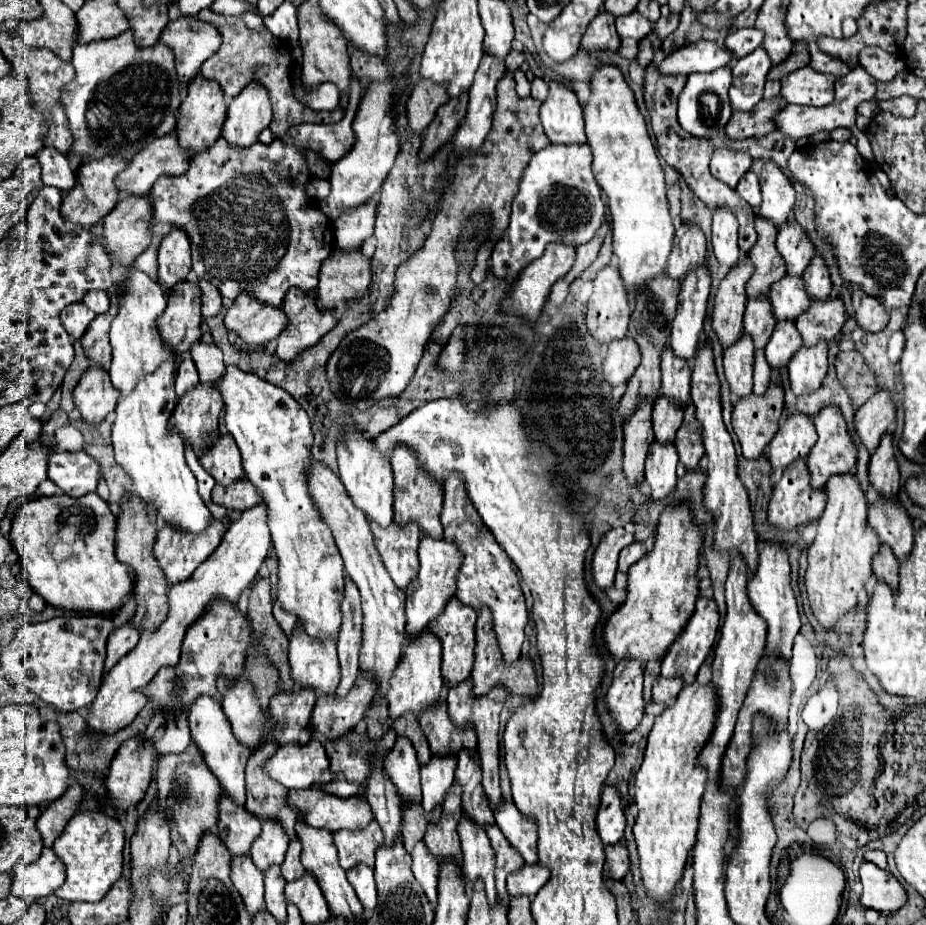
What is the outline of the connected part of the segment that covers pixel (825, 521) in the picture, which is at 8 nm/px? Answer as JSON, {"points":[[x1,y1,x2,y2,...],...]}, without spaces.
{"points":[[856,475,830,477,826,483,828,505,818,525,818,535,808,549,806,589,810,607,824,627,832,627,844,611,856,607,858,591,872,573,872,557,878,553,880,541,866,519,866,497]]}

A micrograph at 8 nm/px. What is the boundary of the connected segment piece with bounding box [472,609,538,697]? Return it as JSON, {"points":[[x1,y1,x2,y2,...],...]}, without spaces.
{"points":[[482,609,482,613,478,615,478,623,476,623,476,659,474,659,474,669,472,669,472,681,474,681,474,695,486,695,494,685,502,683,508,687,510,693,516,695,524,695,524,697,534,697,536,695,536,669,534,669,534,661,532,659,524,659,520,657,518,661,506,663,500,647,498,647,498,639,494,637,494,621,492,621,492,613,490,609]]}

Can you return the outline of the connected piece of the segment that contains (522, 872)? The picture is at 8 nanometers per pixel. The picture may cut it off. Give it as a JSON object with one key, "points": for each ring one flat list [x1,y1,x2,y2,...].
{"points":[[540,861,534,865,526,865,518,869,518,873,510,873,508,877,508,893,510,897,516,895,528,895,530,899,536,897,536,893,544,887,544,883,550,879,550,873,542,867]]}

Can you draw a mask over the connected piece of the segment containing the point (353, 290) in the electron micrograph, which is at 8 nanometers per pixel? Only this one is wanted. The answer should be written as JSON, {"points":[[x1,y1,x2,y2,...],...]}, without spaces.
{"points":[[336,249,320,269,318,283,318,305,336,307,342,299,360,299,372,281,370,259,360,251]]}

